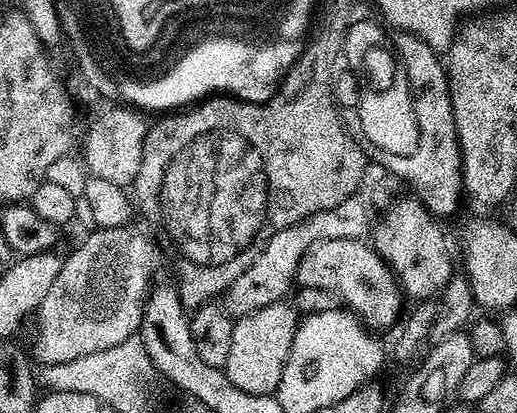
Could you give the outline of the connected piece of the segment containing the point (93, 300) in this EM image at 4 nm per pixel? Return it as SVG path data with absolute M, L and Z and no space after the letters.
M136 225L120 226L119 228L100 228L94 229L94 234L89 234L67 257L62 261L59 268L59 276L55 280L55 284L51 284L51 289L47 291L47 296L43 296L43 304L35 311L35 319L37 318L37 343L34 344L32 353L37 353L36 361L44 365L63 364L64 362L76 360L79 357L91 357L97 352L101 352L105 348L112 348L115 344L122 344L123 340L136 335L141 329L141 317L145 311L145 299L148 298L151 289L151 281L149 277L153 274L153 269L157 266L157 246L158 243L148 238L141 230L136 230Z

